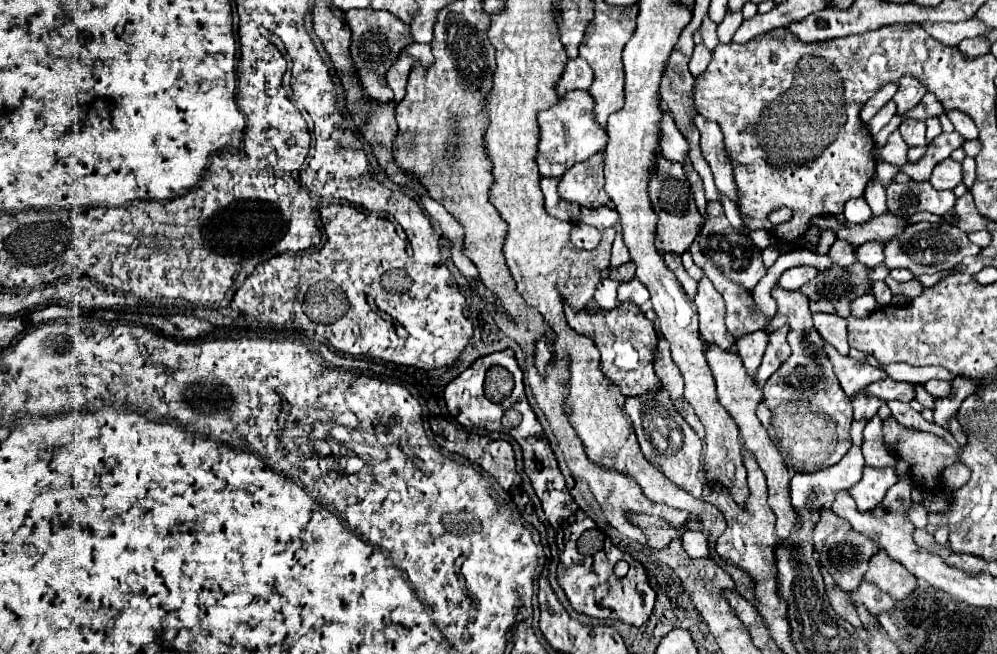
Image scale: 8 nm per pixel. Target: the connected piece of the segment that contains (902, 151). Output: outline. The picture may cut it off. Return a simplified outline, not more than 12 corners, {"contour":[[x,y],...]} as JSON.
{"contour":[[898,130],[892,132],[880,156],[902,166],[908,146]]}

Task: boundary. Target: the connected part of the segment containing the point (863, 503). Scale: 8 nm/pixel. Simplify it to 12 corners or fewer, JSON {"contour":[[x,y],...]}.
{"contour":[[866,466],[848,492],[860,512],[870,512],[898,476],[892,468]]}

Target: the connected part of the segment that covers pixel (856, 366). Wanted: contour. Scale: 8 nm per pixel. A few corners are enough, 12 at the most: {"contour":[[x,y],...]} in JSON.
{"contour":[[824,350],[848,396],[888,378],[882,368]]}

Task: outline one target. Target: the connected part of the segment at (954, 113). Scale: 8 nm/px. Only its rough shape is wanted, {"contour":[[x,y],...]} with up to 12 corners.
{"contour":[[948,110],[956,132],[966,140],[978,138],[978,128],[968,114]]}

